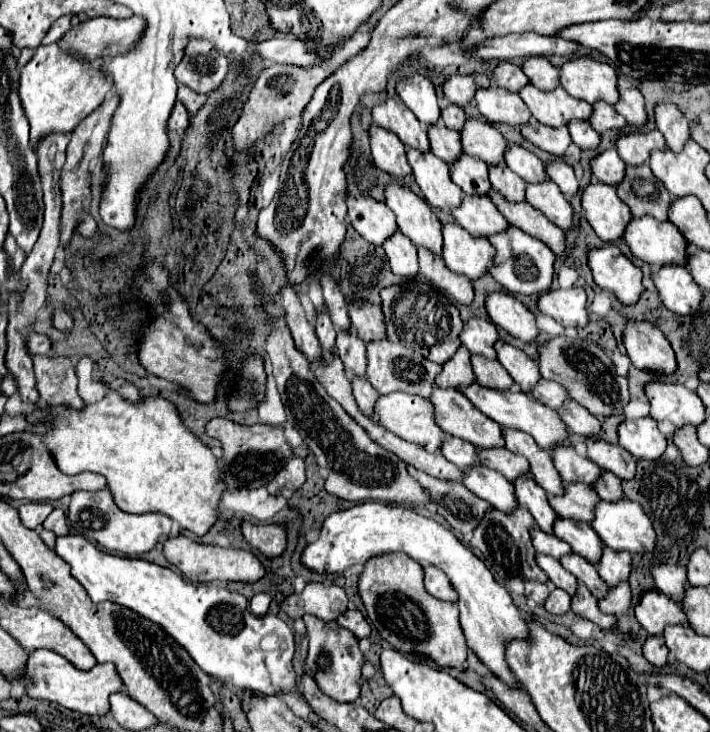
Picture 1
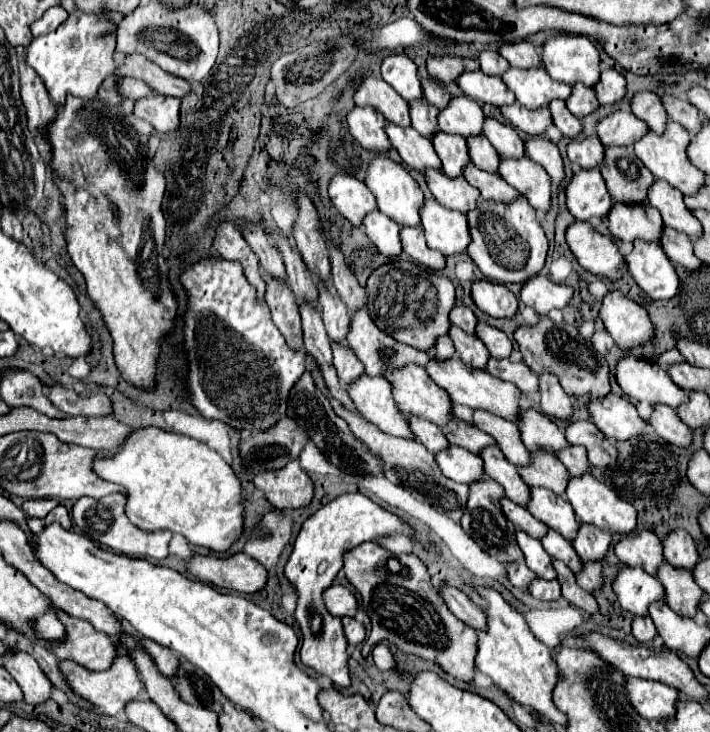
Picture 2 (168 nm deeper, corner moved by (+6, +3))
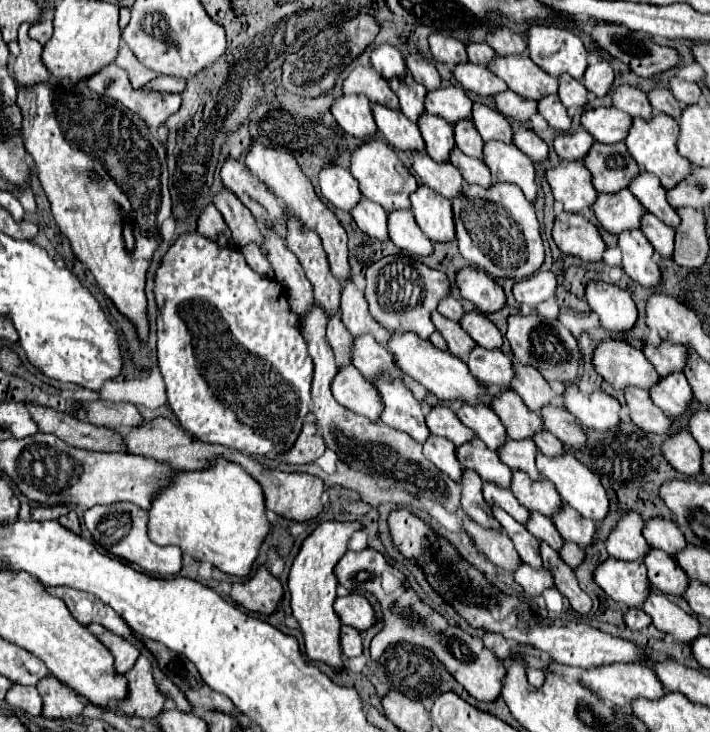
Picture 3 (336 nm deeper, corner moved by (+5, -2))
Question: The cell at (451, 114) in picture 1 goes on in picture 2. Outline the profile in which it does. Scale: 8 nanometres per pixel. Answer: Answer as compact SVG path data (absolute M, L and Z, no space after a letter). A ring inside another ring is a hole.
M429 79L429 81L423 85L423 95L425 95L425 99L427 99L431 105L435 105L437 109L445 107L445 103L451 99L449 91L445 89L445 85L437 83L435 79Z

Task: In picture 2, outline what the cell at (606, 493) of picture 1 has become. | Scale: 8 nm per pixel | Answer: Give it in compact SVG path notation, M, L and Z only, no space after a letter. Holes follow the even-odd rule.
M567 445L565 449L557 451L555 457L567 467L571 475L583 475L589 471L589 461L585 459L585 449L579 445Z

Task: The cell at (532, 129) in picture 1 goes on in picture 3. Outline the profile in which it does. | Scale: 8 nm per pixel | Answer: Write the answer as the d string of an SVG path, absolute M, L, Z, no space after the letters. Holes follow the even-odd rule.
M506 90L494 96L494 100L496 100L496 108L500 114L504 114L510 120L518 120L522 124L528 124L530 118L538 112L534 100L524 100L518 94L514 94L512 90Z

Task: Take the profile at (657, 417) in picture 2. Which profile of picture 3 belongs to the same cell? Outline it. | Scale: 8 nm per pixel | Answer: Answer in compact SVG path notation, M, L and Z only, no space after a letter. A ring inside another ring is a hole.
M626 388L624 392L628 408L630 408L630 418L632 422L646 430L646 432L654 432L654 434L668 434L672 420L668 416L664 416L664 412L650 400L650 394L646 390L640 388Z

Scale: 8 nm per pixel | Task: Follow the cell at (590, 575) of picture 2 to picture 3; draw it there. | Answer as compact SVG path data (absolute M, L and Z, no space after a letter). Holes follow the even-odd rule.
M564 542L564 548L562 548L562 552L560 552L560 558L562 558L572 570L576 570L576 568L584 562L586 554L584 554L584 550L582 550L580 546L576 546L576 544L572 544L572 542Z

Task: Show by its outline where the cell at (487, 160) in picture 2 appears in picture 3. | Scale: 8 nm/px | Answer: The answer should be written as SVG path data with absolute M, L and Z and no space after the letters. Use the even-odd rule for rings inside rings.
M470 120L458 122L454 126L454 136L456 136L456 146L472 158L482 158L482 138L478 136L478 130L472 126Z

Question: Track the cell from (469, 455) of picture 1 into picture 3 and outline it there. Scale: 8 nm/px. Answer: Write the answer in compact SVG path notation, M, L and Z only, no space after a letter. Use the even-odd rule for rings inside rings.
M382 378L374 382L374 386L384 400L384 412L380 420L390 428L402 430L420 444L424 444L430 438L430 430L426 428L422 406L414 398L406 382L404 380L392 382L390 378Z

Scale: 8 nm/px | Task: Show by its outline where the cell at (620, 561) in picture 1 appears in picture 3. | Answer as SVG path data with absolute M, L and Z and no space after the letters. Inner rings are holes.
M564 504L562 512L554 514L552 520L554 520L554 524L556 524L556 528L558 528L558 532L560 532L560 536L564 540L572 540L580 548L586 548L586 546L590 546L594 542L594 534L596 534L594 522L582 518L568 504Z

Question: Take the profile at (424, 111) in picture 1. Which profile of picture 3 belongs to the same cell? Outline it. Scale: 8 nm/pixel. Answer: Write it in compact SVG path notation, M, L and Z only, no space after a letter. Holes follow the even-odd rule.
M382 44L372 52L372 66L378 74L382 74L386 80L392 78L406 78L406 60L402 52L394 46Z

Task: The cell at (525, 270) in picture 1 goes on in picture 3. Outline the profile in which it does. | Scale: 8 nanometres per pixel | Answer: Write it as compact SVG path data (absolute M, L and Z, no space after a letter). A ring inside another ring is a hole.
M494 182L490 188L464 186L464 192L452 200L458 248L464 260L492 278L522 280L536 274L544 262L544 244L534 204L522 196L514 184Z

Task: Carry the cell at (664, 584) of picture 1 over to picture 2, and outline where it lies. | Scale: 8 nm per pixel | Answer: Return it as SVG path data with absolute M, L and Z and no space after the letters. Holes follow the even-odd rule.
M649 529L633 531L625 539L621 539L615 545L615 555L619 557L621 563L631 565L631 567L637 567L637 565L645 567L645 571L649 571L651 575L655 575L657 567L663 561L661 541Z

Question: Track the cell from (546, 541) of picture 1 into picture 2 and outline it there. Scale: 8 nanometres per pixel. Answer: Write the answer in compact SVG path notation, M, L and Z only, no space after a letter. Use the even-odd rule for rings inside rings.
M507 497L501 499L501 507L503 507L503 513L507 515L507 519L513 521L515 525L519 525L525 533L535 535L535 539L541 539L541 535L545 535L545 531L547 531L545 523L541 523L539 519L535 519L525 507L513 503L513 501L507 499Z

